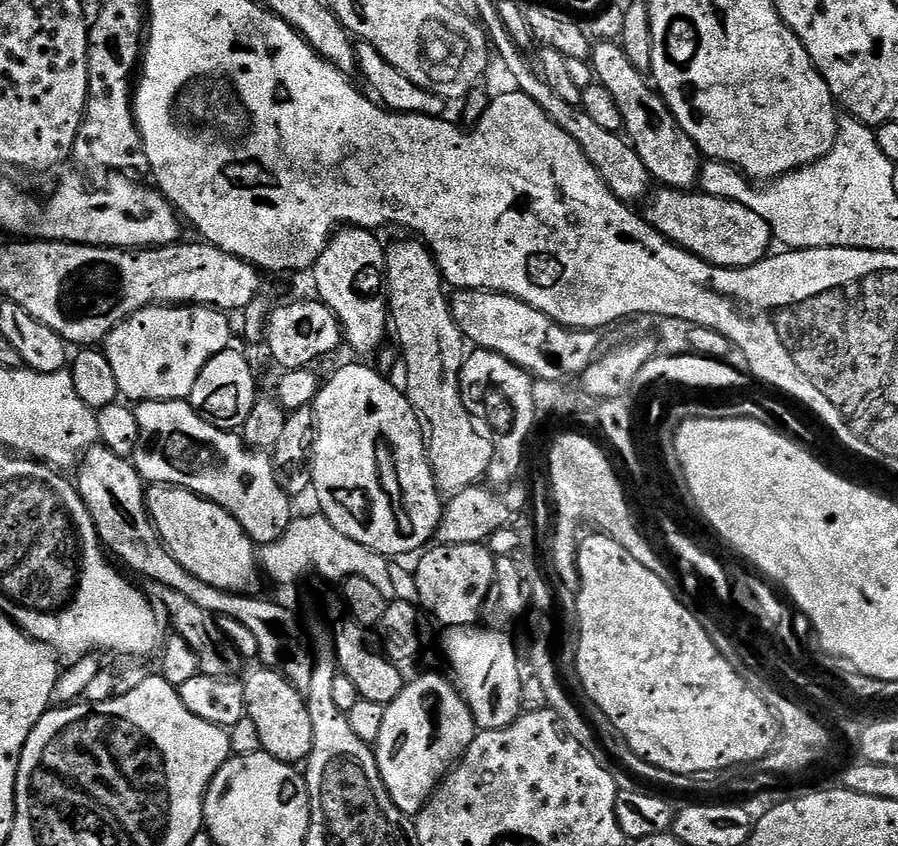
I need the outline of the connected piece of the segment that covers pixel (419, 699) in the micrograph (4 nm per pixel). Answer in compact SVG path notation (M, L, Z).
M447 675L409 679L384 713L382 734L374 745L376 765L394 806L412 818L427 806L444 777L468 751L478 731L476 718Z

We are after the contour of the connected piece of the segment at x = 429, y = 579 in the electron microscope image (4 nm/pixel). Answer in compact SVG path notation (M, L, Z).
M436 544L420 558L414 567L419 607L448 628L467 628L470 622L479 621L498 563L492 549L484 544Z

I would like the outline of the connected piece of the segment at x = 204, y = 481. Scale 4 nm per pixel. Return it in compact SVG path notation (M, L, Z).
M145 400L135 405L134 411L138 420L138 446L134 463L136 470L140 474L140 479L152 486L171 486L174 488L187 488L189 492L193 492L195 496L202 496L206 500L213 500L219 508L225 508L232 517L239 522L242 530L246 530L248 537L257 545L263 546L274 542L278 538L282 538L282 534L286 530L286 526L294 519L294 511L292 512L293 501L278 486L278 482L274 478L274 466L272 465L271 455L267 451L259 448L249 448L244 442L243 435L237 434L235 431L227 428L219 428L210 422L206 422L192 409L188 400Z

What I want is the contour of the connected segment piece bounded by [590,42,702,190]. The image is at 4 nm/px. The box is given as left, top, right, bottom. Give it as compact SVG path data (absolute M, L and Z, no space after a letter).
M616 42L597 43L593 47L590 63L593 77L599 84L606 86L606 90L610 90L610 98L618 102L618 110L624 119L623 131L633 150L645 163L651 179L665 188L695 189L702 163L700 148L688 137L686 130L682 130L682 126L668 108L668 103L649 83L645 73L639 72Z

